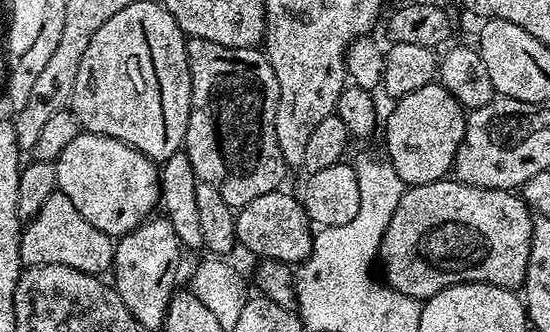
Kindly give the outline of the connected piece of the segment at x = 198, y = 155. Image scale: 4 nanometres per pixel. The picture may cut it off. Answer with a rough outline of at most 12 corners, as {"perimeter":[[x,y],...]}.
{"perimeter":[[190,38],[183,150],[229,207],[278,190],[264,50]]}

